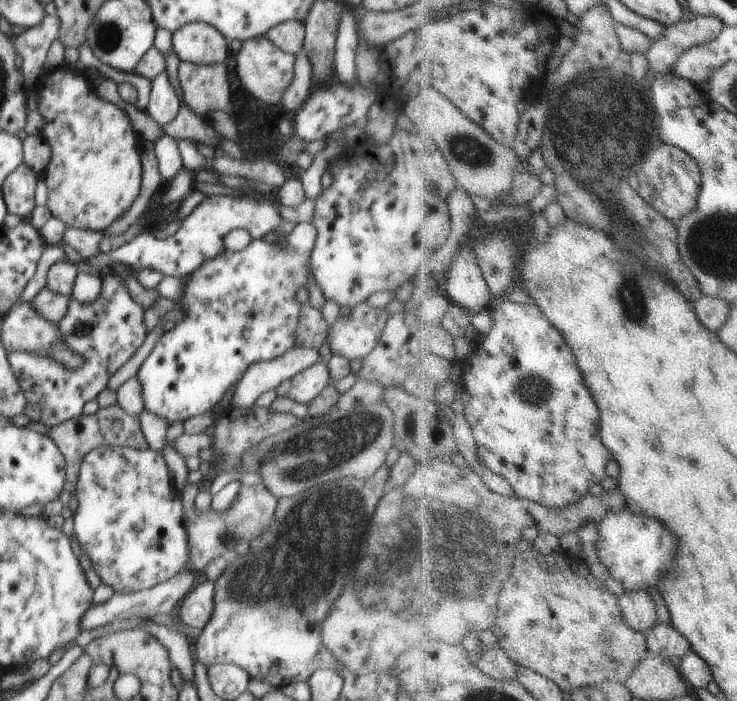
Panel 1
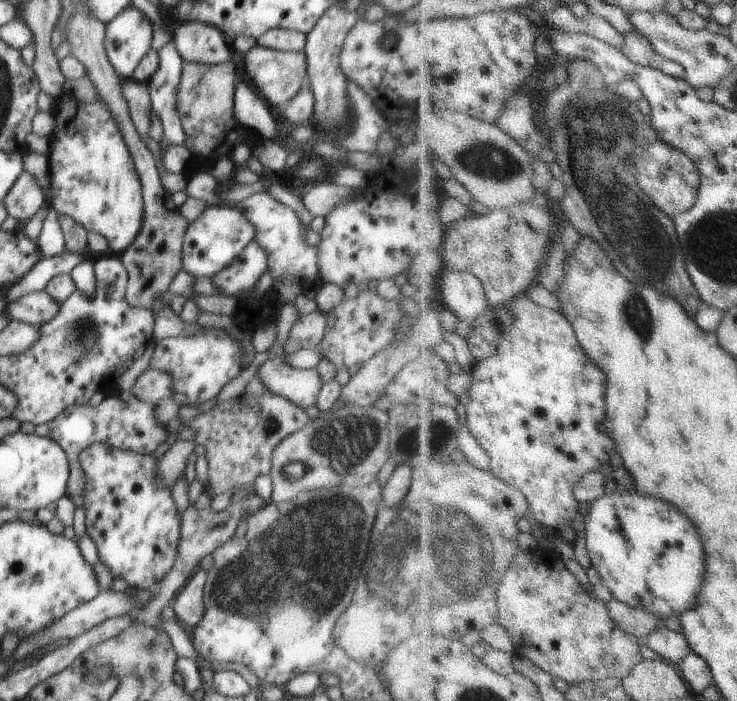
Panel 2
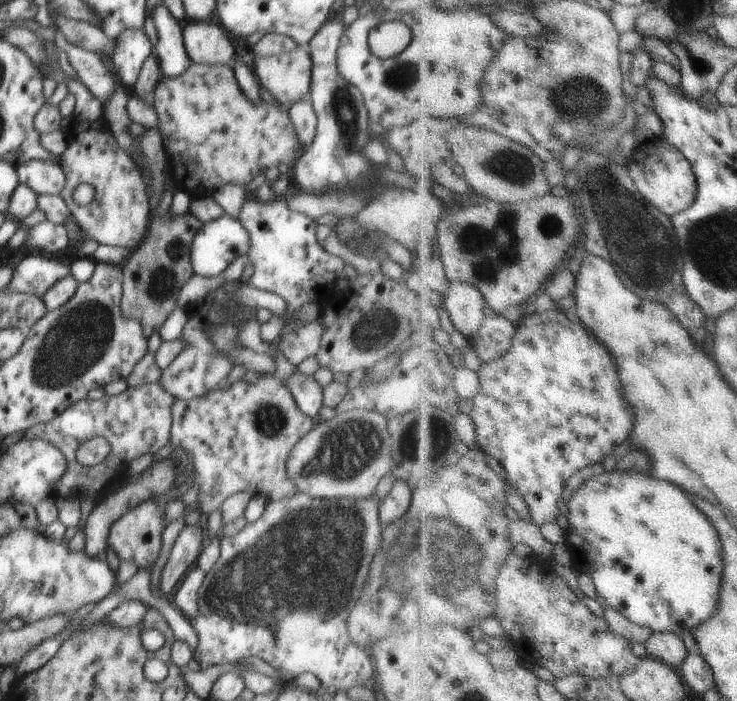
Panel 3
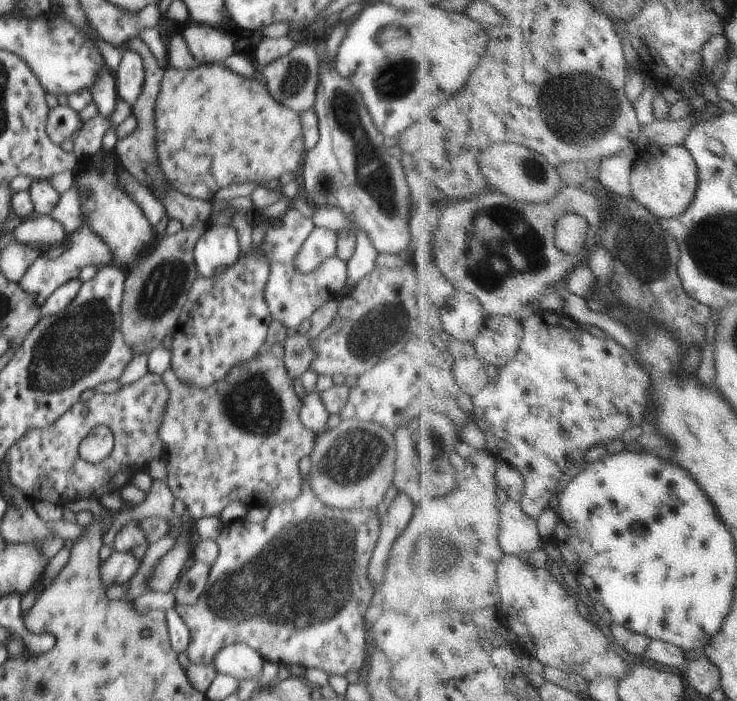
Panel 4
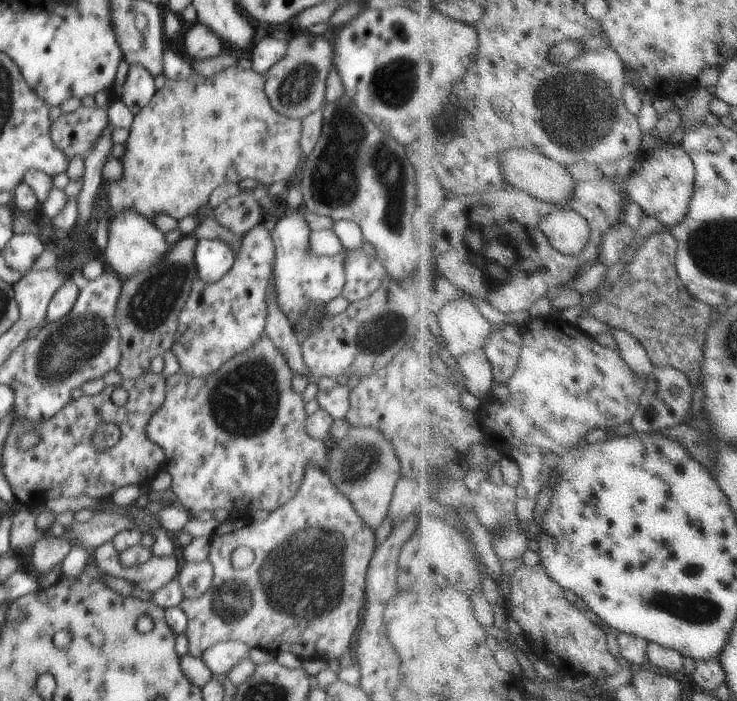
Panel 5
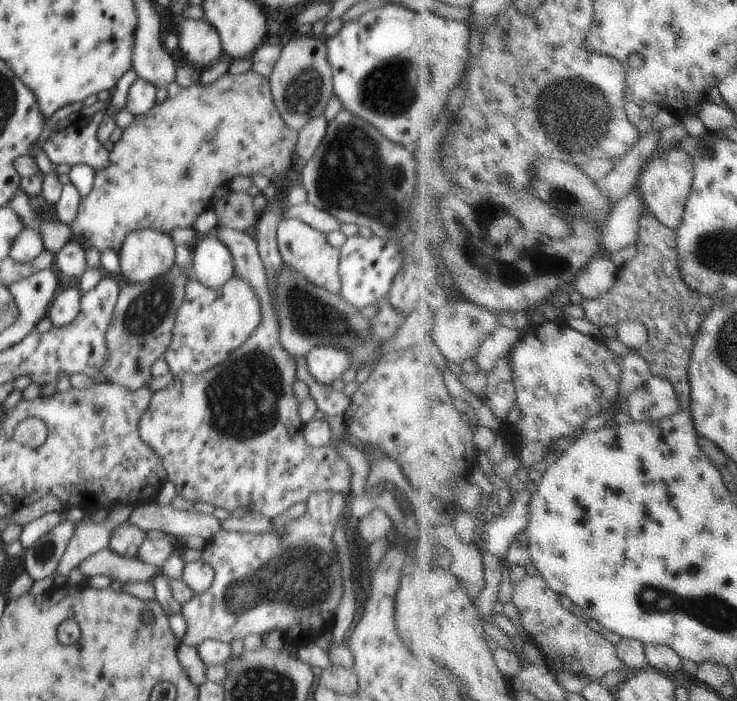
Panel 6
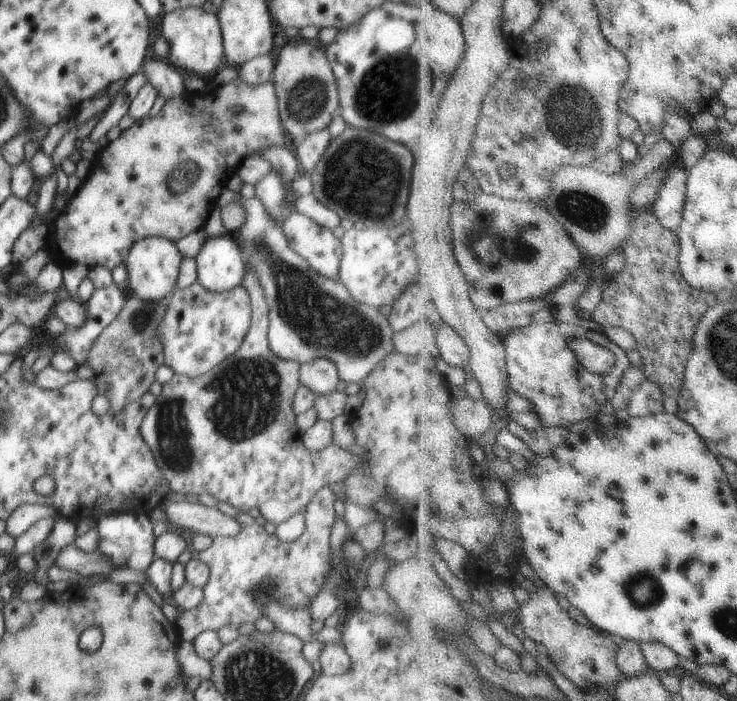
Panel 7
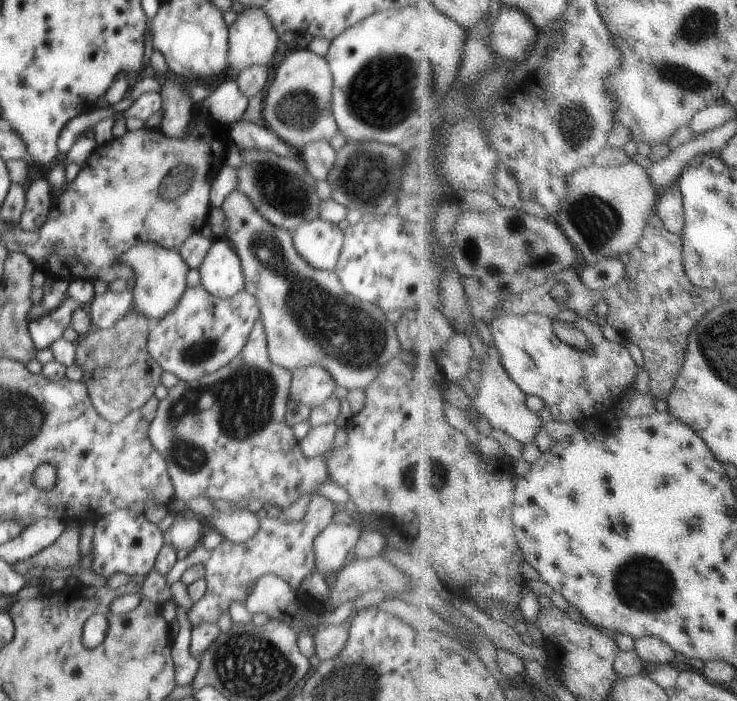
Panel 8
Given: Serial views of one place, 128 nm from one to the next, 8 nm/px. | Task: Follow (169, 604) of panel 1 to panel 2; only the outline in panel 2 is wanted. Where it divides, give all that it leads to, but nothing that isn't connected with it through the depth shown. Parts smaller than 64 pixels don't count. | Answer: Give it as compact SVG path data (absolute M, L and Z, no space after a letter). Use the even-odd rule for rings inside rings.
M156 588L126 589L122 592L111 589L102 589L96 598L89 600L85 605L76 607L74 610L71 610L68 614L65 614L60 618L60 620L56 620L54 624L50 624L50 626L46 626L46 628L42 628L42 630L38 630L38 632L34 632L34 634L30 634L30 636L26 636L26 638L19 640L16 652L14 652L14 661L25 658L33 652L36 652L39 648L48 646L48 644L52 644L52 642L56 642L56 640L62 640L62 638L76 638L77 636L88 632L88 630L94 628L94 626L98 626L98 624L110 620L110 618L122 616L122 614L124 614L124 616L128 616L128 614L132 615L133 613L135 614L152 600L155 590Z

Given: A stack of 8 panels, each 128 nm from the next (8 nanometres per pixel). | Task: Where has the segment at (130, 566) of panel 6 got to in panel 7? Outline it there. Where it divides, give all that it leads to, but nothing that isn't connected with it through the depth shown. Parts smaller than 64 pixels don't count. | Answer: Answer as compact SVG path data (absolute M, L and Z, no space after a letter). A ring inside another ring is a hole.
M74 543L68 544L60 552L60 556L56 558L55 565L64 568L64 570L82 574L82 576L94 576L94 574L97 574L107 577L108 574L117 569L116 566L112 566L112 562L102 552L98 550L92 553L82 552L82 550L78 550L74 546Z

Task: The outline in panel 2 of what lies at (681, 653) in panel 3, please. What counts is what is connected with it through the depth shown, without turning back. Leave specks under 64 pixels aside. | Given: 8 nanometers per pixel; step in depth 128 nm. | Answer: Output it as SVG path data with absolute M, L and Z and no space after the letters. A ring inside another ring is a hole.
M662 627L652 633L645 643L663 658L672 662L683 662L693 652L685 633L670 630L668 627Z

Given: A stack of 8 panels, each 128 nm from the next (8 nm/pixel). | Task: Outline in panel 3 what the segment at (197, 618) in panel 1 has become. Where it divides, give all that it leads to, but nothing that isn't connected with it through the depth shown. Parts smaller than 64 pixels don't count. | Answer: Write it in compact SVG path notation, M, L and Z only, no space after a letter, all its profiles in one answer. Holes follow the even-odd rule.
M196 565L190 568L179 585L175 588L174 604L180 612L189 620L198 616L199 590L206 578L206 573Z

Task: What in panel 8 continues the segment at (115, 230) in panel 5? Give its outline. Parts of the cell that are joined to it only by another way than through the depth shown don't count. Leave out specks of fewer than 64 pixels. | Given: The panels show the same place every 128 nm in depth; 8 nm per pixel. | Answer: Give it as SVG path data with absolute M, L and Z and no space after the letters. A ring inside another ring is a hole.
M146 242L138 243L124 252L118 261L128 264L134 270L134 279L130 284L135 297L134 309L148 317L152 323L166 316L170 310L174 310L178 300L182 298L182 294L188 287L186 274L190 268L184 262L179 251L174 249L156 246L156 244L146 244Z

